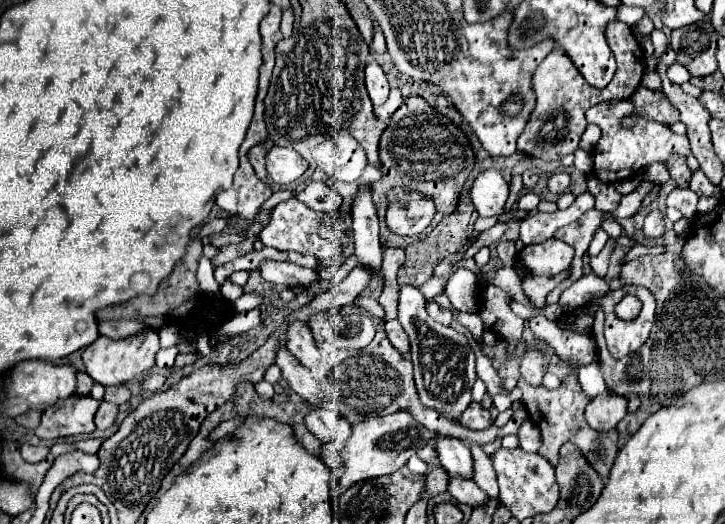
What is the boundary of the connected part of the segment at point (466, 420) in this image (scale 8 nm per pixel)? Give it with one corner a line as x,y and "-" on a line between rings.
471,402
471,406
461,414
459,420
469,430
485,430
487,426
493,424
493,418
491,418
489,410
485,410
479,402

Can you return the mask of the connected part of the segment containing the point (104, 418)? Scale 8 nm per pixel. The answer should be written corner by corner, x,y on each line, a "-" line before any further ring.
101,402
99,410
95,414
95,426
99,430
107,430
115,422
115,416
117,416
117,406
115,404
107,404
107,402

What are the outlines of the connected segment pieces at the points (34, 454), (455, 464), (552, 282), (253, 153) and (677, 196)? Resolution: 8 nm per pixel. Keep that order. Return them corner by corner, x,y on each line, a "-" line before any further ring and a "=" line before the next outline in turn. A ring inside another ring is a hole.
21,446
23,460
29,460
33,464
41,462
47,454
49,454
49,448
43,448
43,446
=
437,436
435,450
439,464
443,464
451,476
463,476
465,480
473,478
473,456
465,442
457,438
=
565,270
565,272
561,272
561,274
553,276
553,278
527,274
527,276
523,278
523,290
525,290
525,294
531,298
531,302
533,302
535,306
545,306
545,296
547,296
555,286
559,286
565,278
569,278
569,276
571,276
571,270
=
257,144
257,146
253,146
253,148
249,150
249,160
251,160
253,168
255,168
257,178
263,180
265,184
271,184
271,180
269,180
267,174
265,174
265,148
263,148
263,144
=
675,188
667,196
665,202
667,202
667,206
677,208
685,218
693,218
695,216
695,210
697,210
697,200
699,200
699,196
693,190
689,190
689,188
685,188
685,190

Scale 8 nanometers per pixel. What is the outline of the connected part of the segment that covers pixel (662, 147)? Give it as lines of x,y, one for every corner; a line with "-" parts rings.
629,99
603,102
587,110
587,122
593,122
601,128
601,140
597,142
597,160
593,170
599,182
611,184
611,182
625,180
653,162
665,162
671,152
681,152
685,156
689,154
687,136
673,134
663,124
657,124
651,120
639,120
633,128
623,128
619,120
621,116
627,116
631,110
633,110
633,103

